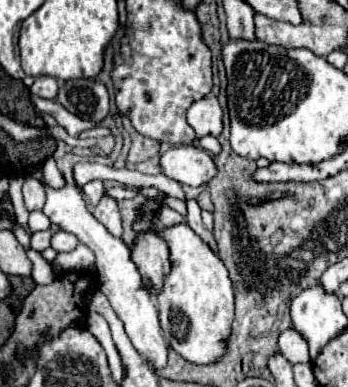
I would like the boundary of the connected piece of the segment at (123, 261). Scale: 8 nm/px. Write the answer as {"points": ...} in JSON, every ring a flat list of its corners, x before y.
{"points":[[44,182,46,188,46,204,42,212,50,218,52,224,60,226,64,232,74,234,82,244,86,244,94,254,96,254,96,268,98,268,98,288,108,296,114,312,118,318,124,322,126,334,138,354,152,366,152,368,162,368,166,366,166,340,160,330,158,322,158,308,156,308,156,298,154,294,148,292,136,264,130,258,130,248,122,242,122,238,112,236,104,224,100,224,94,214,90,212,82,190,74,182,66,182,62,188,52,188,50,184]]}

